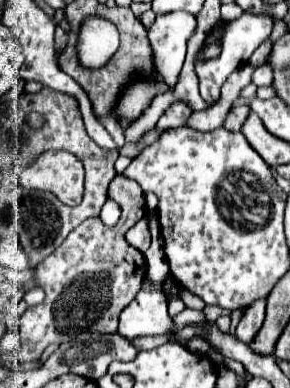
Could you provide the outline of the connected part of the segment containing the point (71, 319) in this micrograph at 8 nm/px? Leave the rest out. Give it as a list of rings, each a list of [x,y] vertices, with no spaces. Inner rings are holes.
[[[115,175],[109,183],[109,199],[121,205],[117,225],[107,227],[99,217],[85,219],[55,253],[35,267],[35,277],[45,291],[45,301],[29,307],[21,317],[19,335],[25,343],[25,361],[39,359],[43,349],[51,343],[61,345],[71,341],[85,327],[97,333],[115,333],[121,309],[137,295],[145,277],[145,257],[125,241],[125,233],[147,213],[143,189],[133,179]]]

